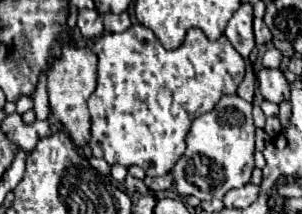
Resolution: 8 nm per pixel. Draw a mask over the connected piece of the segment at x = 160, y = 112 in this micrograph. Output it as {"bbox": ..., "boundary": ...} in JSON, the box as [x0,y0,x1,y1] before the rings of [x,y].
{"bbox":[88,24,246,176],"boundary":[[[132,24],[120,34],[104,34],[92,48],[98,56],[98,86],[88,100],[92,116],[88,146],[94,156],[104,158],[108,164],[136,164],[146,172],[146,176],[164,176],[174,168],[186,150],[186,136],[192,120],[210,112],[222,96],[236,94],[236,88],[246,74],[246,62],[234,50],[230,40],[222,34],[212,42],[200,28],[190,28],[176,50],[166,50],[156,34],[142,24]]]}

